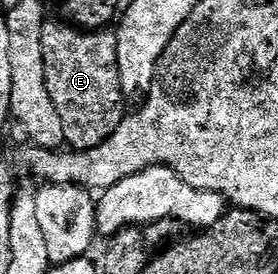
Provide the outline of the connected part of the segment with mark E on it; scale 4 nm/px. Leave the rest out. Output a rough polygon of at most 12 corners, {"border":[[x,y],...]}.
{"border":[[44,24],[44,80],[71,151],[128,113],[117,33]]}

